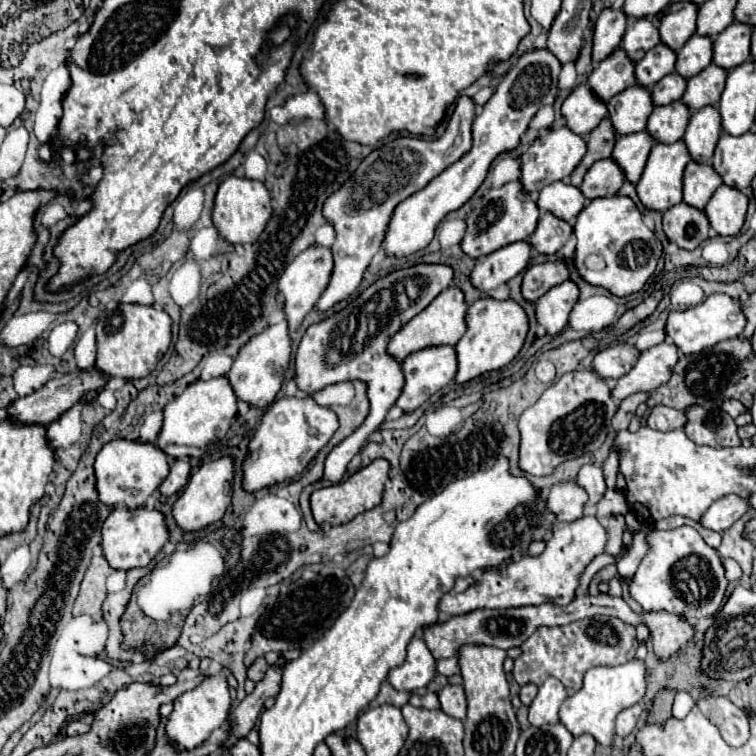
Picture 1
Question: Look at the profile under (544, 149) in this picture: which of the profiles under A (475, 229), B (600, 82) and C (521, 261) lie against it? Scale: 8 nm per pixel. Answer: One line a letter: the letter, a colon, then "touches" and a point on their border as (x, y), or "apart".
A: touches (525, 189)
B: apart
C: apart

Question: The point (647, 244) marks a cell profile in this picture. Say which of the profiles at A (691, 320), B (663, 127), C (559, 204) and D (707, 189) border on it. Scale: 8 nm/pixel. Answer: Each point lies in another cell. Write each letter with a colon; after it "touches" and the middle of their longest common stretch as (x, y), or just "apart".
A: apart
B: apart
C: touches (578, 213)
D: apart

